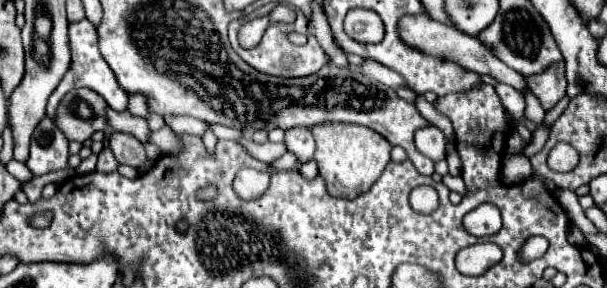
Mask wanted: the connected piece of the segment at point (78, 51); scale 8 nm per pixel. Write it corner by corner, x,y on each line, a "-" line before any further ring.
81,20
81,22
75,22
69,26
69,52
71,52
71,64
69,64
69,70
65,72
63,80
59,82
59,86
55,88
55,92
51,94
49,98
49,104
47,104
47,116
55,116
55,108
57,104
61,102
61,98
71,90
71,88
81,88
81,86
87,86
91,88
93,92
97,92
99,96
105,98
105,102
109,104
109,108
117,110
117,112
125,112
127,110
127,102
129,102
129,94
119,86
113,70
109,68
109,64
103,60
103,56
99,54
99,48
97,48
97,38
95,38
95,28
89,20

